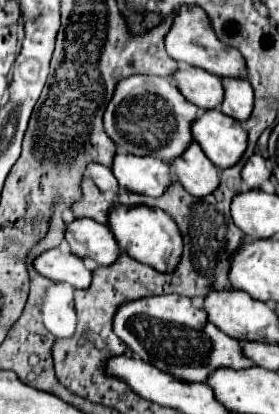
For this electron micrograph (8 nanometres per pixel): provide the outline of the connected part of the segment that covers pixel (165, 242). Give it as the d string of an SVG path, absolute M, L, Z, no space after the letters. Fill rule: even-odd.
M114 204L108 212L108 226L120 250L130 254L134 260L154 266L160 272L170 272L178 264L178 258L182 254L182 236L178 234L176 222L164 210L150 206Z

